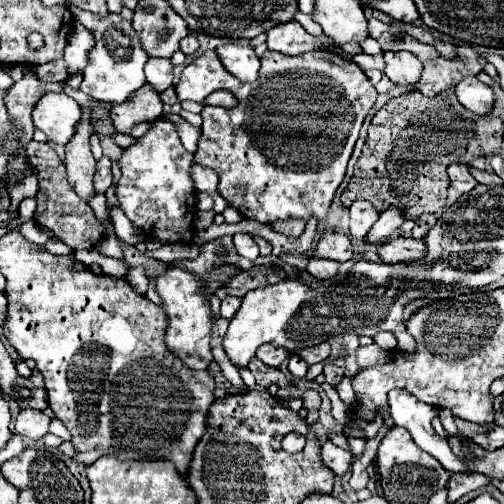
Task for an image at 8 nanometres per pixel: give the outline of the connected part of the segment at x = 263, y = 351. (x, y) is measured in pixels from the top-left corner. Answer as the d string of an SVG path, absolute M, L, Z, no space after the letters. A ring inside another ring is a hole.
M262 345L262 347L258 347L258 351L256 351L256 357L260 359L260 361L264 361L266 365L270 365L270 367L278 367L284 359L288 359L288 351L286 349L282 349L282 347L274 347L274 345Z

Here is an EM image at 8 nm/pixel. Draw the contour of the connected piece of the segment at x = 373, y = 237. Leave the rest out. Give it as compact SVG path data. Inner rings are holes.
M390 207L386 209L380 219L374 223L374 227L370 229L370 233L366 235L366 241L368 243L380 243L384 241L386 237L390 237L402 223L404 223L404 209L400 207Z

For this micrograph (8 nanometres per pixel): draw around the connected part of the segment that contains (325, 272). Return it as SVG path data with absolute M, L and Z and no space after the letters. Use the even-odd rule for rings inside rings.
M316 255L310 257L308 261L308 273L312 273L314 277L318 279L330 279L330 277L336 277L336 271L338 271L338 261L330 261L330 259L320 259Z

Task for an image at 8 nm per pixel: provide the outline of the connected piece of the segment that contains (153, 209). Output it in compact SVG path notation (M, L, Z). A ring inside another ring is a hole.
M162 113L150 121L148 133L136 139L134 145L122 151L118 159L122 179L116 189L120 209L142 231L152 231L152 237L162 243L190 241L196 219L196 187L190 177L192 153L180 143L176 125ZM170 227L180 227L178 231Z

